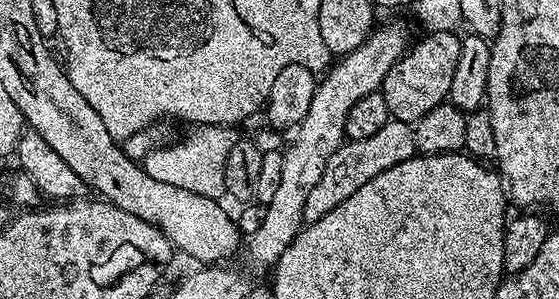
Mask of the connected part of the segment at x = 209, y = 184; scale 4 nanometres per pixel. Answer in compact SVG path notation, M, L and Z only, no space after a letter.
M226 125L196 126L191 133L167 147L159 147L148 153L142 160L143 169L153 179L182 187L194 194L220 200L225 194L225 162L229 152L241 139L238 128Z

